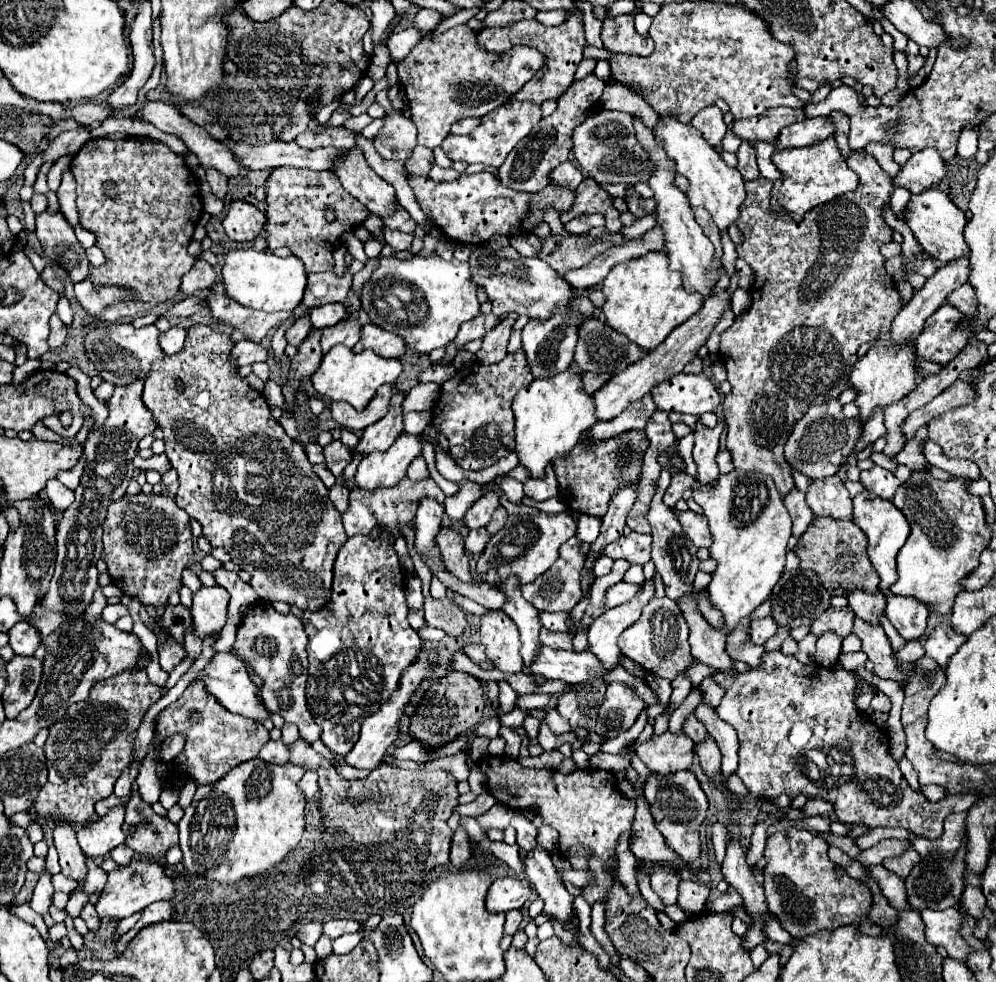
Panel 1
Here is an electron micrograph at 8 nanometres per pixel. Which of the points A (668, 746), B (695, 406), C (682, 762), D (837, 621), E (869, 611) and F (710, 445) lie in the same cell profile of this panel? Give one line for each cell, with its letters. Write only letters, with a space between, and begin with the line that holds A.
A C
B
D
E
F

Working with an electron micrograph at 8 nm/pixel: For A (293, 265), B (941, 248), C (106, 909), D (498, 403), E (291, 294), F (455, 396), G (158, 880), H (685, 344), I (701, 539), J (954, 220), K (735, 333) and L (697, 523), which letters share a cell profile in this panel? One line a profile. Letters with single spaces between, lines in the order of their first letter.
A E
B J
C G
D F
H
I L
K

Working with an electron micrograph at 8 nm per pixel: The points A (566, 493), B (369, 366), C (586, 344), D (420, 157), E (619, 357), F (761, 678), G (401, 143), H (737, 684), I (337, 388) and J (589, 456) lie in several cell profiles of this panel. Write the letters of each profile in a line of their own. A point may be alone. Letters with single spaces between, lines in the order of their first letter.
A J
B I
C E
D
F H
G

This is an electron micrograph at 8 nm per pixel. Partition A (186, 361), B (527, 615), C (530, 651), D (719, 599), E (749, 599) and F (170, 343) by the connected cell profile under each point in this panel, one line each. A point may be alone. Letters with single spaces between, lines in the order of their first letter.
A
B C
D E
F

